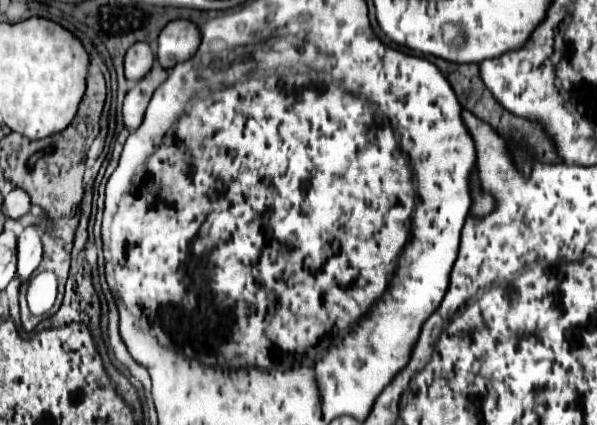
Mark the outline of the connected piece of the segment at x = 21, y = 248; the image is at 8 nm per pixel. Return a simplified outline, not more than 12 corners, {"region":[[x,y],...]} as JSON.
{"region":[[30,225],[18,237],[20,283],[42,261],[40,229]]}

